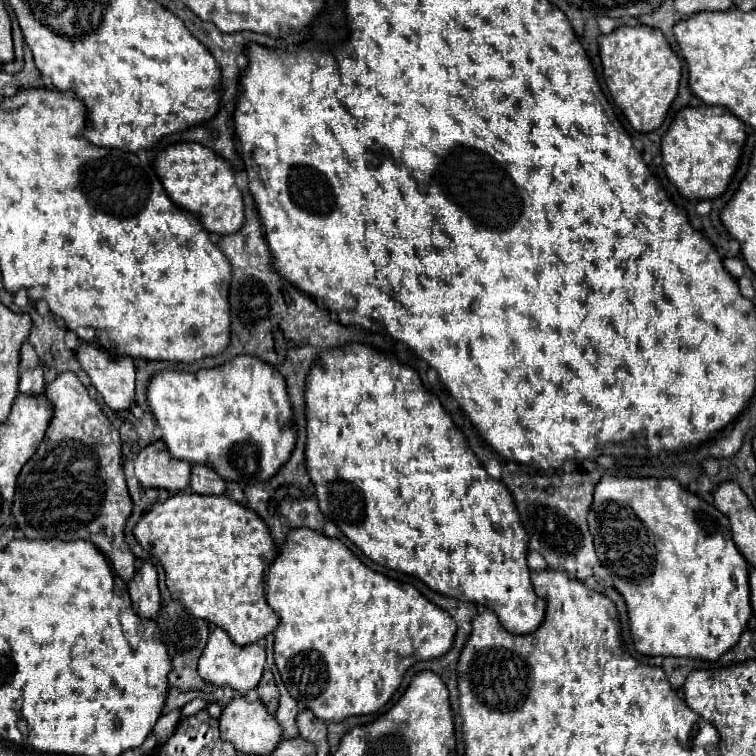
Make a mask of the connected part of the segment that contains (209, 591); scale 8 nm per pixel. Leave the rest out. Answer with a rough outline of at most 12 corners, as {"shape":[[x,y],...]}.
{"shape":[[228,496],[156,502],[134,536],[236,644],[276,630],[278,548]]}

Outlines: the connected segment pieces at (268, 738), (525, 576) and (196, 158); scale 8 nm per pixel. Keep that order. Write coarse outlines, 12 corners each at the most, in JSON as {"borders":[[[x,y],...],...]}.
{"borders":[[[234,696],[220,734],[240,754],[272,754],[282,726],[260,700]],[[414,368],[306,384],[320,510],[370,560],[546,614],[502,480]],[[180,142],[154,168],[174,204],[208,232],[244,226],[234,170]]]}

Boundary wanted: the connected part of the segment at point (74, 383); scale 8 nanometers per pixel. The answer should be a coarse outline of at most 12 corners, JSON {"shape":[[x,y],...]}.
{"shape":[[76,374],[16,482],[26,538],[92,542],[126,582],[122,440]]}

